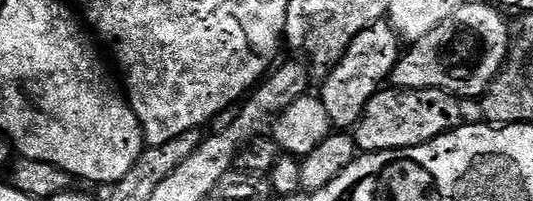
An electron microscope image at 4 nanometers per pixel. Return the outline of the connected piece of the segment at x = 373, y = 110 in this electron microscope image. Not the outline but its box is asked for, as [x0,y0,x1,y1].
[353,87,464,153]

